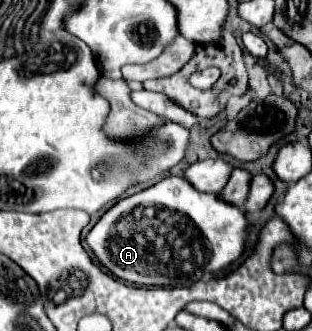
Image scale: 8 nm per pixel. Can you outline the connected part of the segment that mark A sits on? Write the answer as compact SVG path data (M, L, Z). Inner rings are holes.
M162 178L154 186L118 200L94 228L86 234L86 244L112 276L134 286L190 286L206 272L220 272L232 264L244 248L248 220L232 204L224 204L216 194L204 194L192 188L184 178Z

